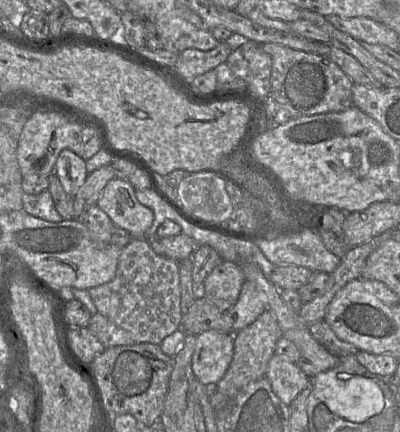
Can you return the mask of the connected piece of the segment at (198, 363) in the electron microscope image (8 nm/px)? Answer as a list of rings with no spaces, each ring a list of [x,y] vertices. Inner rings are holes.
[[[207,330],[196,336],[192,371],[199,382],[215,387],[225,376],[234,354],[234,334]]]

